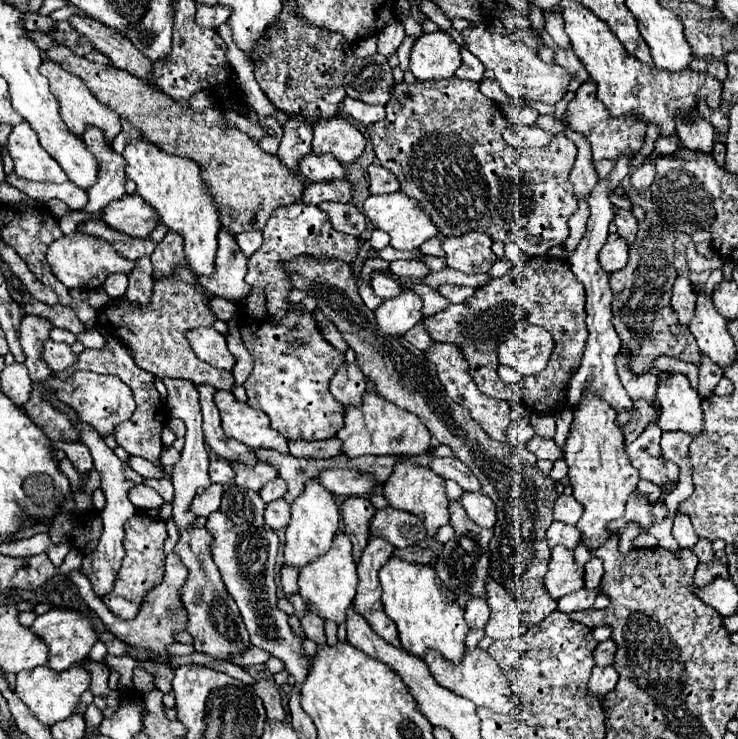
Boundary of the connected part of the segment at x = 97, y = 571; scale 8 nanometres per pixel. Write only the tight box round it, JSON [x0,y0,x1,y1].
[81,424,143,596]

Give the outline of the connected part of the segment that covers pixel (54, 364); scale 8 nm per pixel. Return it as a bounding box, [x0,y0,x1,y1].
[43,340,77,372]

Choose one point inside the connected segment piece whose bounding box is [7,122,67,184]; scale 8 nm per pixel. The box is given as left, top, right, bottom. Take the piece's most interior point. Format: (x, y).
(31, 161)

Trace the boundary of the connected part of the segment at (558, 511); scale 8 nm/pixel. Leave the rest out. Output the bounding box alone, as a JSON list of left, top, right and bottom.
[553,494,583,524]

